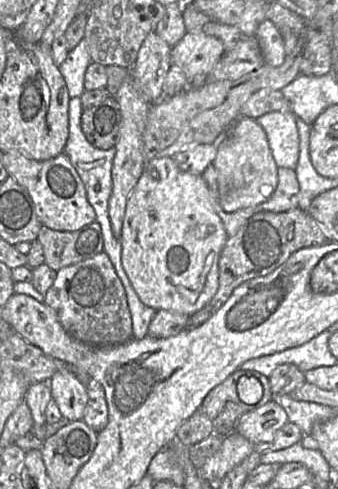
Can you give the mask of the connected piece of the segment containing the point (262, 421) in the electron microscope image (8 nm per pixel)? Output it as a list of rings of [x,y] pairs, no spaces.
[[[272,398],[261,407],[244,412],[238,419],[235,432],[242,435],[252,444],[269,442],[277,430],[288,422],[287,414]]]

